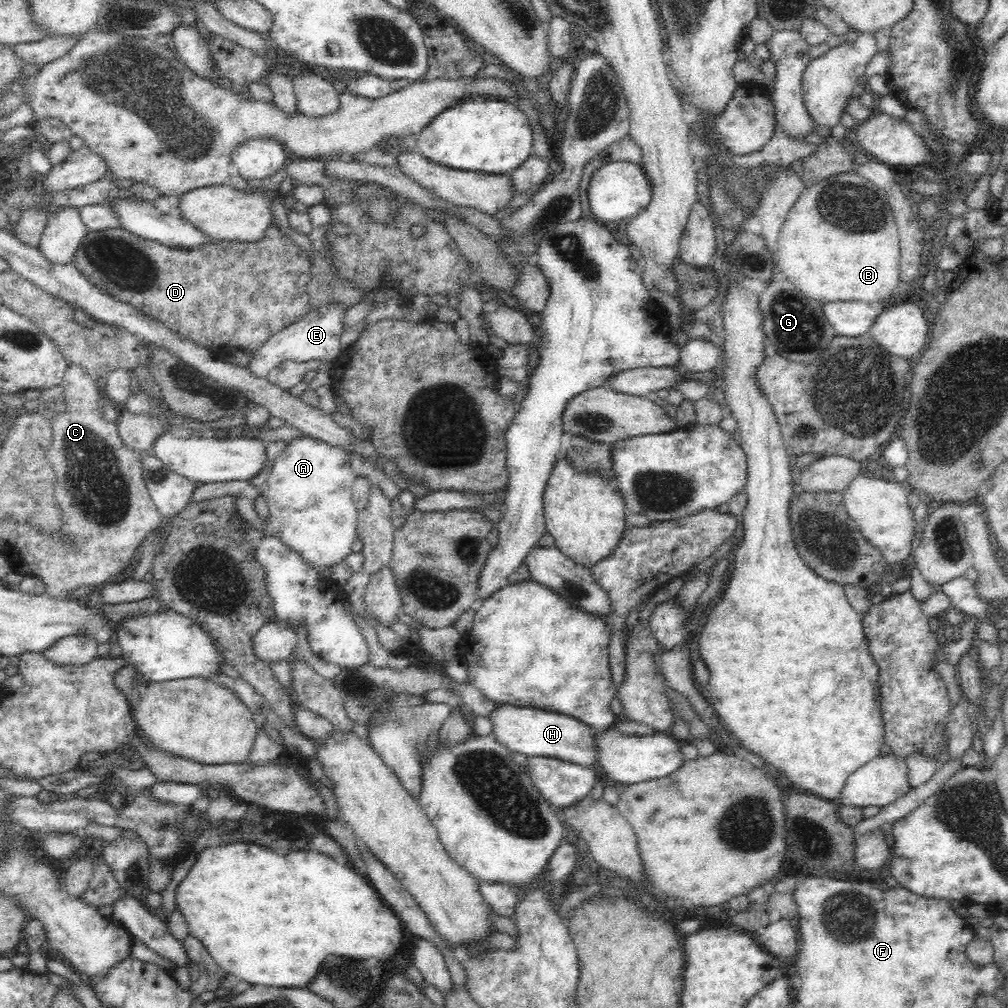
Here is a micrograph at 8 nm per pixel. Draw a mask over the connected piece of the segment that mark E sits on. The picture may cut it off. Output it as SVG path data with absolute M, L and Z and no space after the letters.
M326 305L317 311L311 311L303 316L298 322L283 328L276 335L270 337L259 349L254 351L249 358L246 368L252 375L264 378L273 368L276 368L282 360L295 360L304 362L307 360L326 360L334 362L343 350L340 347L340 336L342 334L342 316L344 308L340 305Z

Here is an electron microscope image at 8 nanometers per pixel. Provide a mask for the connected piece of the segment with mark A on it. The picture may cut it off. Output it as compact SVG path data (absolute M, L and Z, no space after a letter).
M306 435L293 438L276 458L263 488L270 510L270 531L319 570L324 566L336 565L351 552L350 546L356 540L359 511L351 490L356 478L350 458L342 450Z

